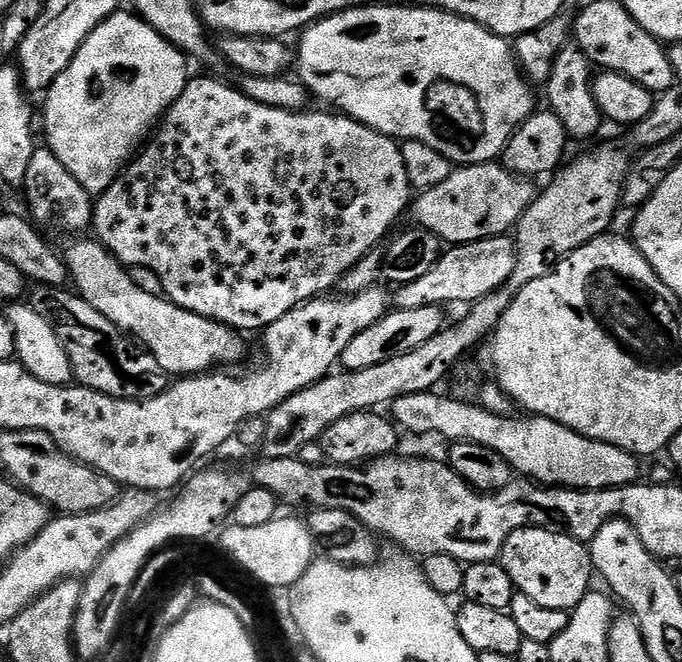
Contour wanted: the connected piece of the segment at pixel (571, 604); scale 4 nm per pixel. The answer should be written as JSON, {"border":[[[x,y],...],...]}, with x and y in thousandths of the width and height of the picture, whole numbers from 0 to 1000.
{"border":[[[808,798],[754,801],[733,832],[732,852],[748,867],[758,894],[783,903],[789,915],[837,926],[870,887],[871,860],[864,829],[852,817]]]}

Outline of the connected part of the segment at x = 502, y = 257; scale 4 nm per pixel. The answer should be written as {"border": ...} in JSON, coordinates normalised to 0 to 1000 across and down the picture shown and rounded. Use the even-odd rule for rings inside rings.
{"border":[[[749,355],[707,360],[688,369],[666,369],[647,379],[642,396],[630,402],[626,414],[619,414],[607,426],[585,431],[573,443],[572,459],[576,467],[613,468],[619,462],[645,465],[651,459],[680,459],[691,462],[713,450],[742,426],[754,411],[757,394],[757,364]],[[581,441],[581,443],[579,443]]]}

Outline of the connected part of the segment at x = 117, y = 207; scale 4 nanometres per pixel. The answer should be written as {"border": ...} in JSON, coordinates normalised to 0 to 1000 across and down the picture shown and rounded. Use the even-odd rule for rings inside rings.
{"border":[[[293,115],[289,121],[287,116],[277,119],[276,128],[242,169],[226,204],[210,219],[204,234],[163,281],[145,292],[133,335],[133,343],[141,344],[139,361],[189,406],[202,402],[223,405],[226,414],[238,420],[240,447],[267,468],[279,468],[296,480],[317,483],[358,505],[375,500],[380,503],[394,495],[397,489],[408,486],[408,480],[413,480],[413,474],[459,452],[465,446],[463,435],[491,437],[506,409],[547,379],[556,370],[551,367],[557,361],[562,364],[582,343],[581,331],[591,320],[594,325],[600,319],[601,304],[607,296],[604,276],[595,263],[595,245],[589,245],[587,218],[582,213],[528,187],[513,175],[488,172],[485,168],[457,168],[421,169],[402,160],[384,160],[384,154],[361,148],[350,131],[340,128],[339,133],[337,128],[327,127],[323,121],[309,121],[305,115]]]}

